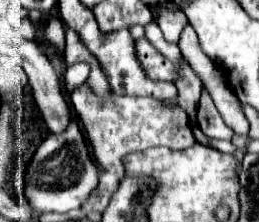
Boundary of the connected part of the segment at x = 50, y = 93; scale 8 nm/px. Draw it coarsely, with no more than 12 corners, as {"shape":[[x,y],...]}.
{"shape":[[21,39],[29,87],[51,133],[69,125],[57,69],[37,41]]}

